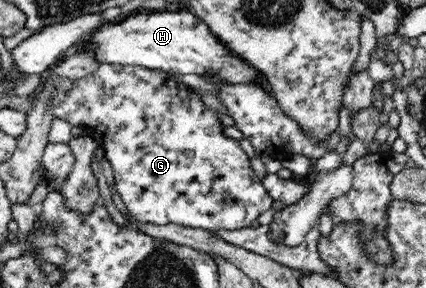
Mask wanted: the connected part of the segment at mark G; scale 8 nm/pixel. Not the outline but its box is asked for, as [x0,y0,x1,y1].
[46,63,273,233]

